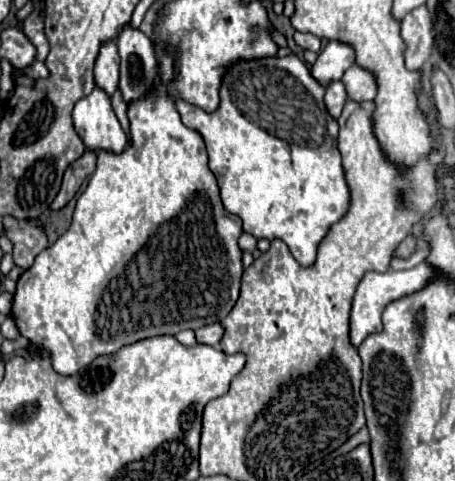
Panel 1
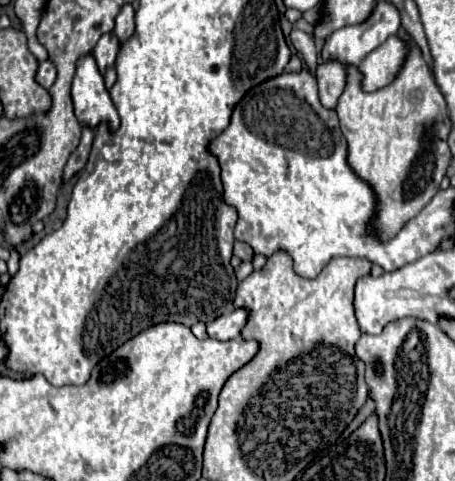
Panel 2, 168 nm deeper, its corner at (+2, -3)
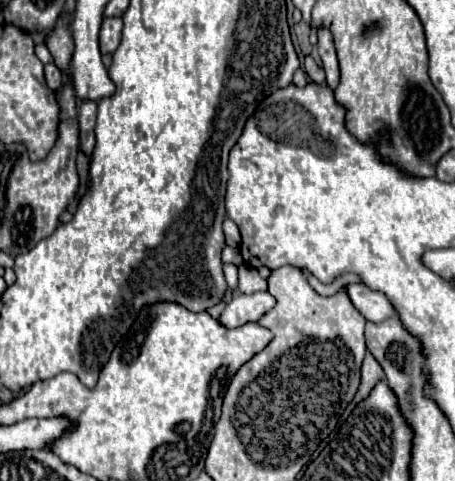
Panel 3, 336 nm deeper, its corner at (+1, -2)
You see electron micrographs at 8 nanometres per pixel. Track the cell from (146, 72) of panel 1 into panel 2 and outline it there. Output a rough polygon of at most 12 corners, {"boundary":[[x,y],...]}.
{"boundary":[[131,5],[119,11],[113,33],[121,45],[135,33]]}

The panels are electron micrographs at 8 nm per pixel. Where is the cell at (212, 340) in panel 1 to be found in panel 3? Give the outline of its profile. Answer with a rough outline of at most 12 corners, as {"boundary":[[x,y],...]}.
{"boundary":[[270,292],[238,294],[220,314],[224,326],[258,322],[276,304]]}

